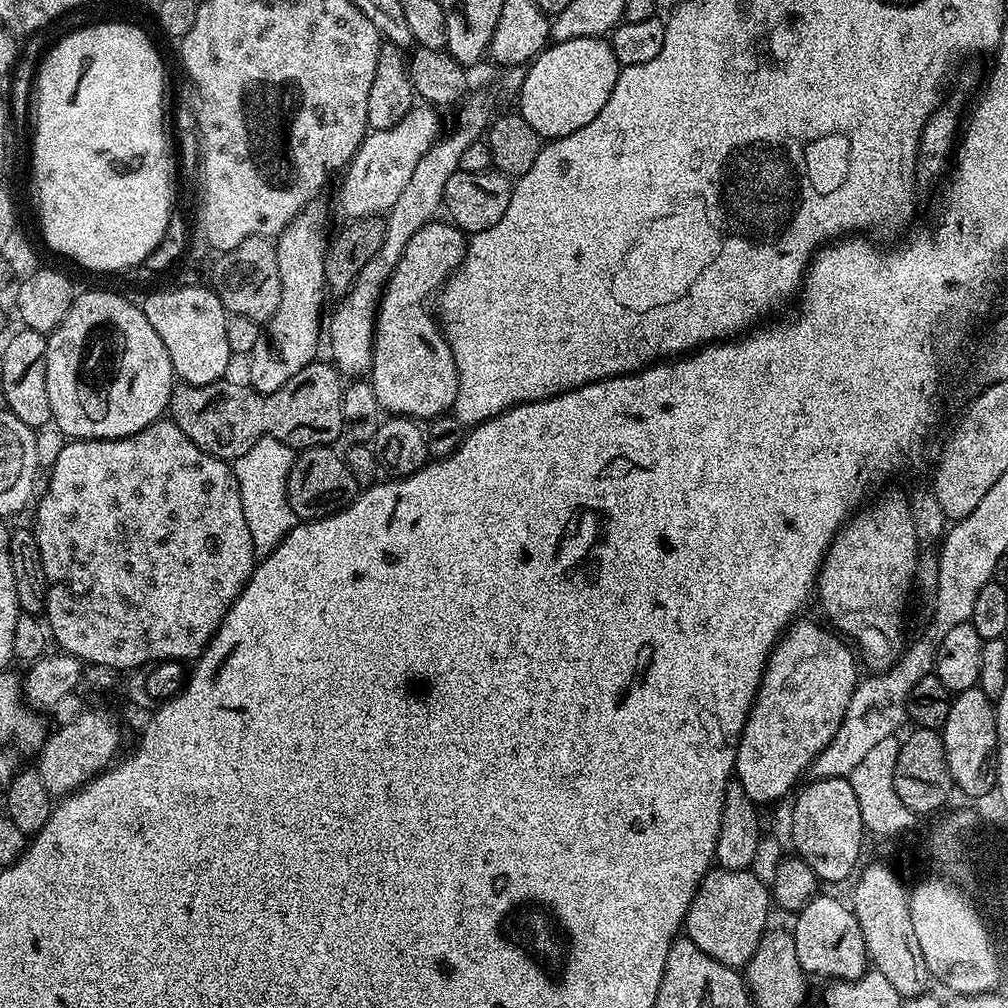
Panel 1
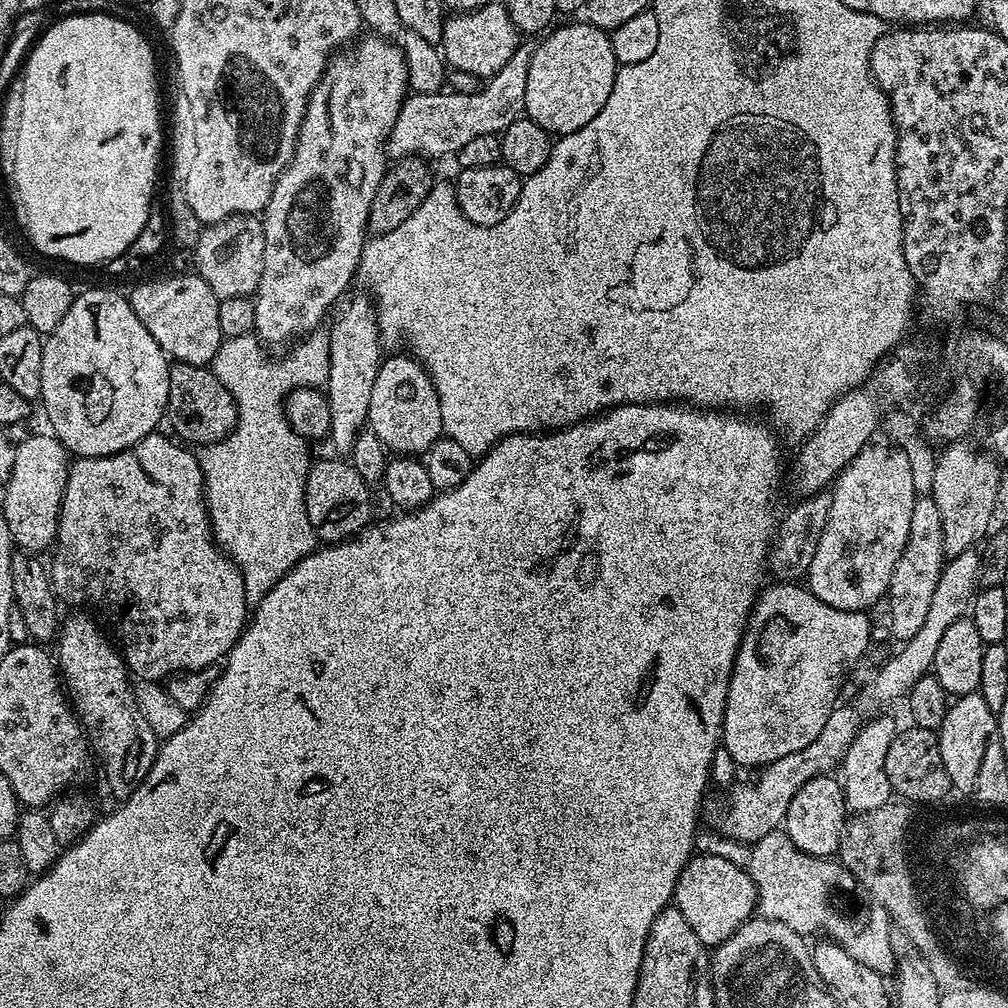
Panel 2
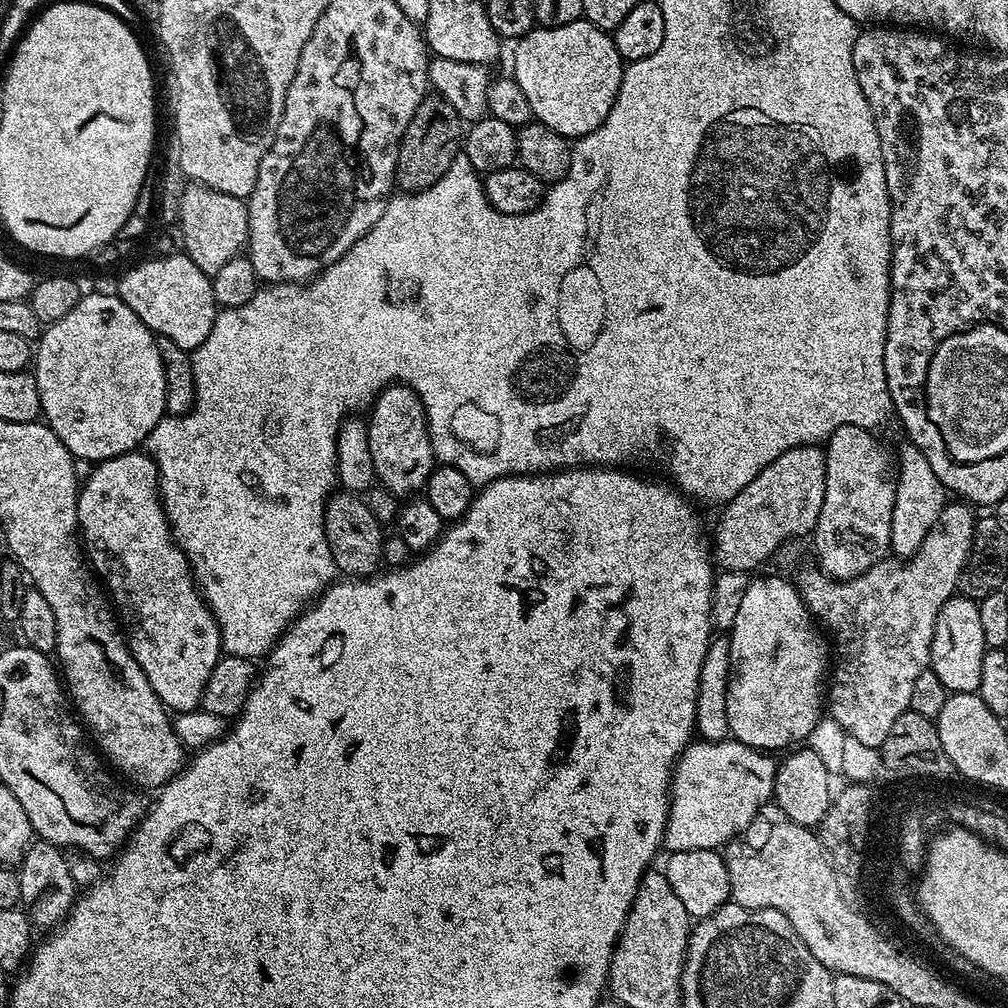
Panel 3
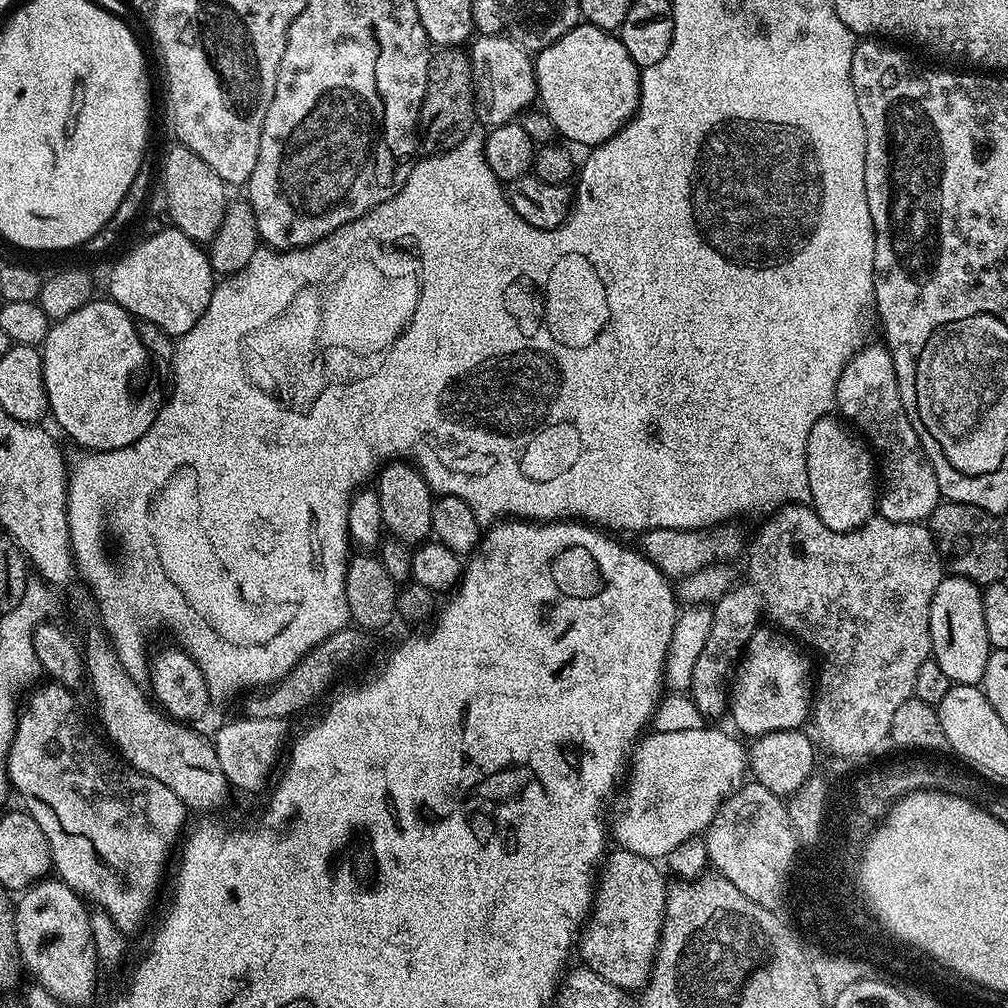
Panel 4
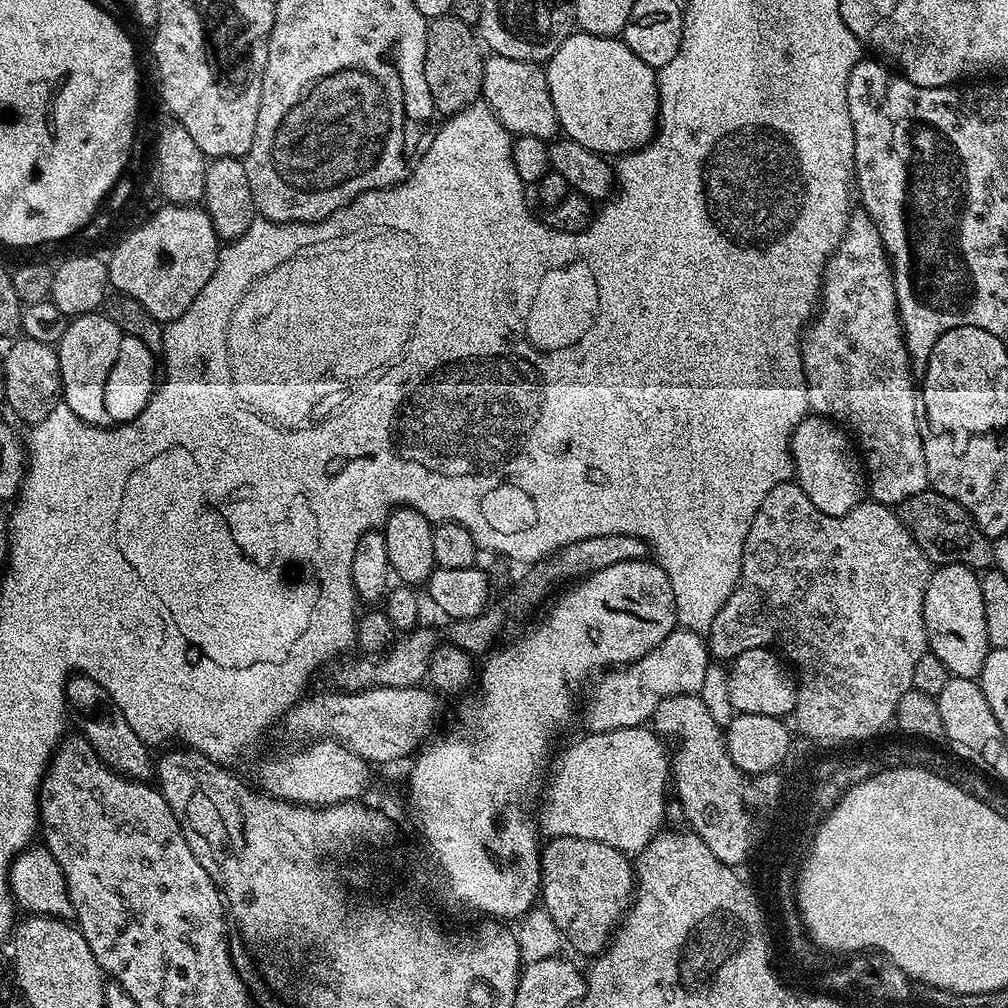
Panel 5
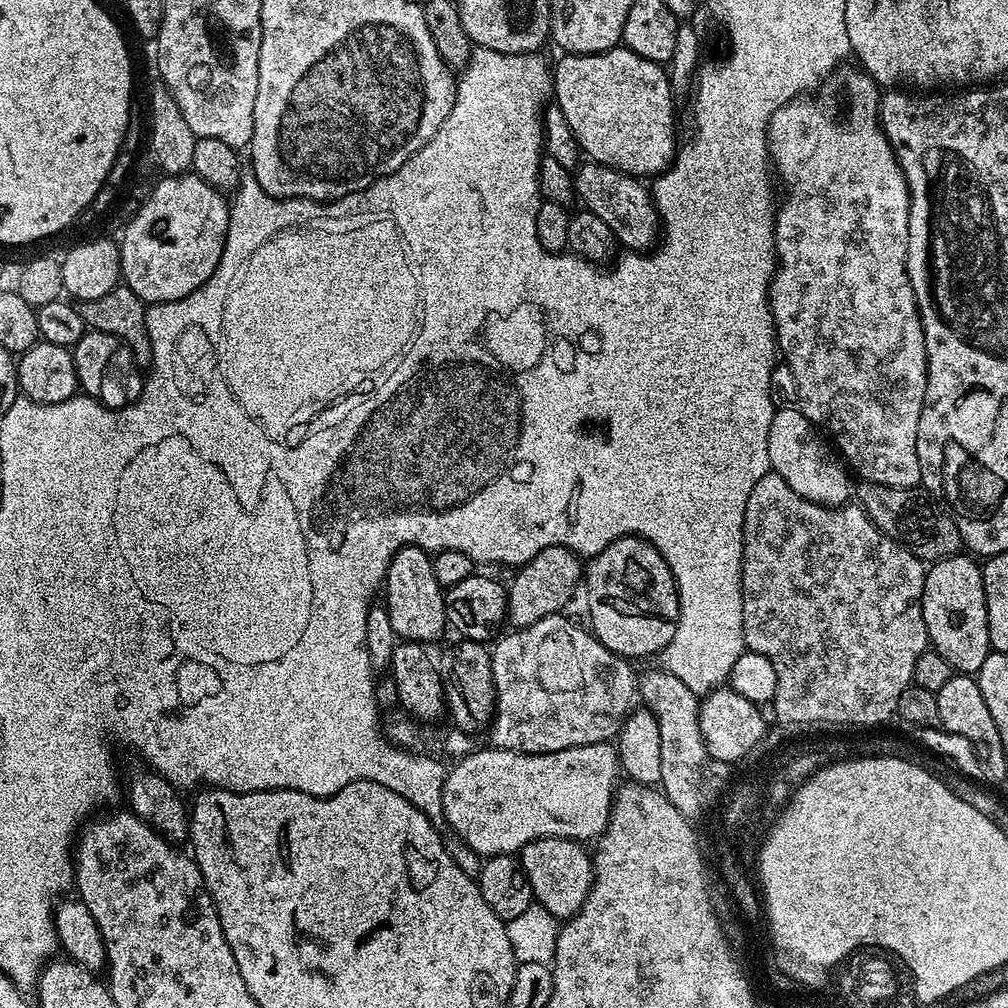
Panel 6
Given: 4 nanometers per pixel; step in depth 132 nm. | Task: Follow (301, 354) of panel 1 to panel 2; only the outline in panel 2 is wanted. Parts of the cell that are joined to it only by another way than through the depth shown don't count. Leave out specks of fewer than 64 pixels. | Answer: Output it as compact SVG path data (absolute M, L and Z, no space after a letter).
M364 34L351 46L344 46L333 52L332 59L328 61L328 65L324 68L322 78L316 83L308 99L306 114L302 118L302 126L296 139L296 153L290 158L288 165L284 167L284 173L278 178L278 182L270 194L270 202L264 207L262 213L264 229L266 230L266 258L262 265L262 282L258 284L254 293L256 302L254 306L254 322L256 323L254 332L265 345L284 343L284 345L287 345L289 342L319 329L321 327L320 322L324 318L324 311L328 307L329 311L349 291L348 283L354 280L357 275L360 256L364 253L370 202L374 202L374 194L378 190L386 171L384 160L386 161L388 135L409 92L406 58L399 43L375 34Z

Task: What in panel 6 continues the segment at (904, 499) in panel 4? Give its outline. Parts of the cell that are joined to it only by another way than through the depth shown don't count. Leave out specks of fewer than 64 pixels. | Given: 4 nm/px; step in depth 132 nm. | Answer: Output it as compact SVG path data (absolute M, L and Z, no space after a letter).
M836 66L811 94L801 94L772 113L768 122L768 150L775 171L788 183L788 197L779 205L776 213L776 273L768 286L768 305L776 323L776 342L779 355L788 363L792 380L796 383L798 407L803 416L830 437L837 453L857 477L882 486L915 488L921 483L918 462L918 418L926 398L926 342L922 334L922 322L910 286L906 250L910 234L910 194L908 183L892 143L880 127L881 85L877 84L863 68Z

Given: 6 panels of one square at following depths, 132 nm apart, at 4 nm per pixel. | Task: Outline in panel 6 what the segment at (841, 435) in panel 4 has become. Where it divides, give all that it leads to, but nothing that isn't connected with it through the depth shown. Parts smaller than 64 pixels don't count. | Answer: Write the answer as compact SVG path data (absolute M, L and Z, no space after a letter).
M777 407L773 411L770 438L766 438L766 450L769 469L780 475L786 486L794 490L794 494L802 494L802 498L815 504L829 506L843 506L853 499L853 477L845 461L838 455L835 447L825 439L821 429L801 414L799 407Z

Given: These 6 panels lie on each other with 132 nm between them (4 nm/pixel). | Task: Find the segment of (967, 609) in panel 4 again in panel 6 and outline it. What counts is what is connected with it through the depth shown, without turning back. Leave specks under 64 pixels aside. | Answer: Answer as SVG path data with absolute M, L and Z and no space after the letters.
M968 554L948 556L945 560L935 561L924 574L922 618L926 622L929 645L960 674L979 672L990 651L986 594L980 573L981 565L975 562Z

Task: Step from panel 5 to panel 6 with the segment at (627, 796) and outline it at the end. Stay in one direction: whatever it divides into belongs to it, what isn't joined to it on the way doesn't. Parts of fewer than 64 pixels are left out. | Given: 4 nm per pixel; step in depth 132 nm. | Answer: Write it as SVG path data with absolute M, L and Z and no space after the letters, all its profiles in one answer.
M605 742L603 744L587 744L586 746L574 746L570 750L558 750L557 752L547 752L546 754L530 754L529 752L515 752L514 750L506 750L505 748L497 748L495 746L487 746L488 748L480 748L477 747L475 750L468 753L466 756L459 757L455 761L456 764L453 768L449 767L447 769L445 778L444 778L444 788L440 790L440 811L442 813L442 820L445 820L446 823L449 824L450 827L453 828L454 831L460 835L460 840L465 844L466 847L469 848L472 852L477 852L480 855L480 858L487 858L489 856L506 856L509 854L519 853L521 848L525 848L528 844L533 844L536 840L547 840L551 841L555 838L557 841L563 842L566 840L574 840L577 842L592 842L604 833L604 827L608 824L608 815L612 813L612 798L616 794L616 790L618 787L618 781L622 776L622 767L620 764L619 755L613 747L611 743Z

